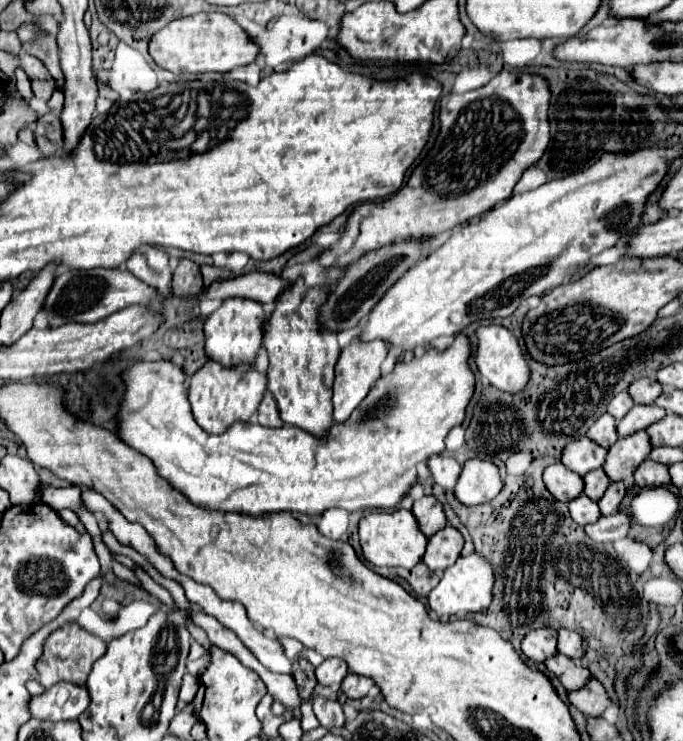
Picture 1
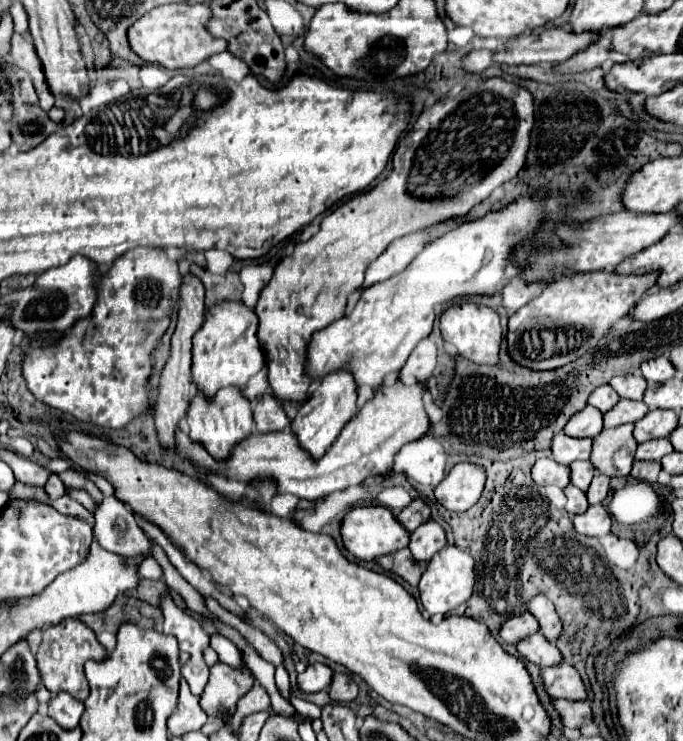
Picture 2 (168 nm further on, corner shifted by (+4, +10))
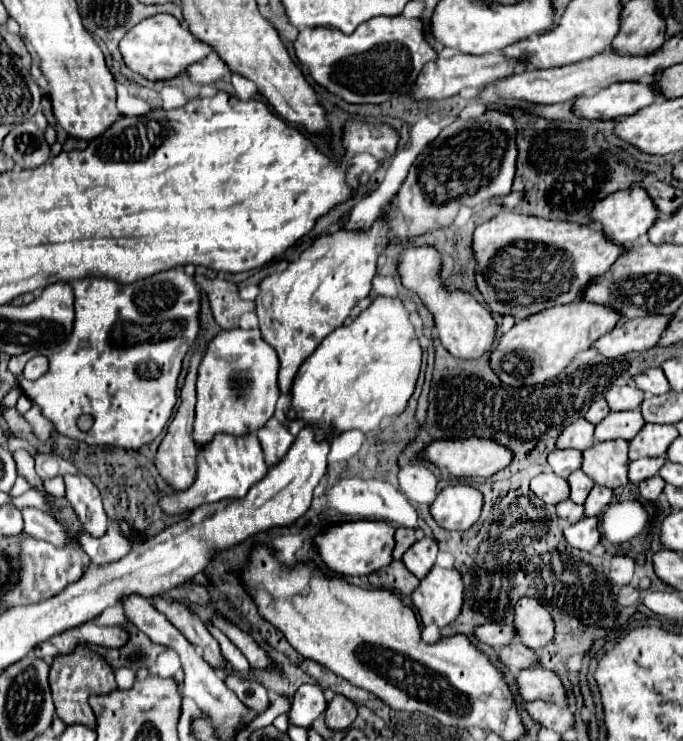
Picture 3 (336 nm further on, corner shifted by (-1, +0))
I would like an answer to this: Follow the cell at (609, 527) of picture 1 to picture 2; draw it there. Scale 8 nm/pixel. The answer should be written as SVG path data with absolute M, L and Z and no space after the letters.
M591 505L585 513L573 515L573 527L577 533L587 537L607 535L611 529L611 517L603 505Z

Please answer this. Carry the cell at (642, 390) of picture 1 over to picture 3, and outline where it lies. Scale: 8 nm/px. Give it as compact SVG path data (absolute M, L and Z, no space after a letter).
M612 387L606 393L606 401L610 403L612 411L628 411L628 409L638 409L638 403L642 403L644 393L638 391L638 387Z

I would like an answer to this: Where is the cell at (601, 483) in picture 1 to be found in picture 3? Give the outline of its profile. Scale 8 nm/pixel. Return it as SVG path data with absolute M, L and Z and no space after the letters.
M574 471L570 477L568 477L568 483L570 483L570 499L574 503L584 503L586 501L586 495L590 493L590 489L594 487L594 481L584 473L584 471Z

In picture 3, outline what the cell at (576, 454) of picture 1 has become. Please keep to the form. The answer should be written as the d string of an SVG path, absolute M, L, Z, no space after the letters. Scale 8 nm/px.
M556 449L548 455L548 465L552 471L564 479L568 479L570 473L582 467L582 451L578 449Z

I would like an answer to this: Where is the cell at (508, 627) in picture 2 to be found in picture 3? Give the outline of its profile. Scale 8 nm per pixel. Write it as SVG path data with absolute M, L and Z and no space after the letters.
M488 623L488 625L480 625L474 631L476 639L490 645L490 647L506 647L514 641L516 637L516 627L508 625L508 623Z

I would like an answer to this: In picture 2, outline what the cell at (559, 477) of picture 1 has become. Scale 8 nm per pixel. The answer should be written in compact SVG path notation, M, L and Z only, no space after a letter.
M543 457L533 465L531 477L537 485L557 485L565 489L569 485L571 473L569 473L569 467L557 465L557 461L553 461L551 457Z

